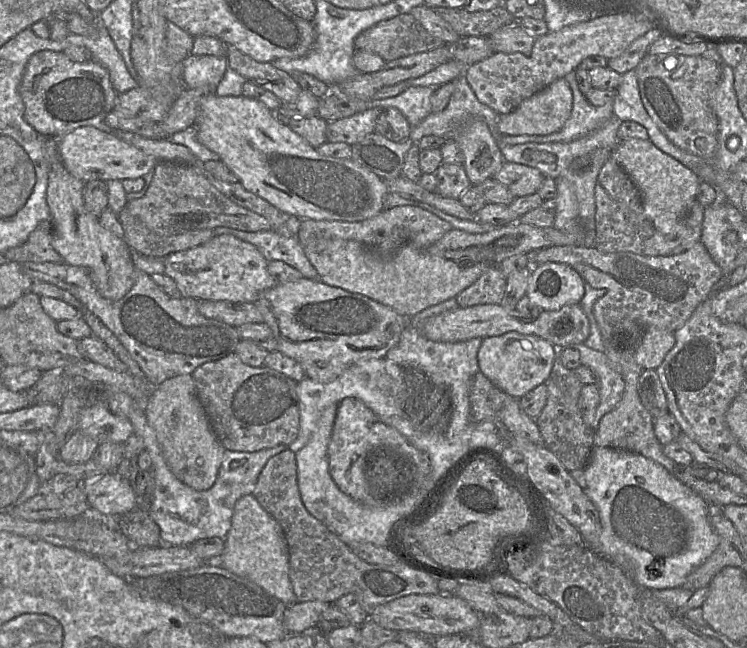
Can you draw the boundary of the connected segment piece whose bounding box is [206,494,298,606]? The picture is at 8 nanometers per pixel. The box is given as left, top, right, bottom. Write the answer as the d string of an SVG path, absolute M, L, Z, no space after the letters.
M252 495L242 496L235 504L232 526L225 538L225 549L217 560L206 563L221 566L251 580L287 606L298 602L289 575L289 547L280 523Z

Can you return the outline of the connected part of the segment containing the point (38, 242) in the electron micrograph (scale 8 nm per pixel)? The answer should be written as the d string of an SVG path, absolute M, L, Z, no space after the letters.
M50 219L40 222L27 240L8 249L4 257L10 262L52 262L61 263L62 257L52 246L52 224Z

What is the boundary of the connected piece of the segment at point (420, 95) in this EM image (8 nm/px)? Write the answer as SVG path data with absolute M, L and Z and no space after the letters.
M412 86L394 97L371 99L367 108L396 108L406 117L412 128L431 113L430 100L435 88L437 87Z

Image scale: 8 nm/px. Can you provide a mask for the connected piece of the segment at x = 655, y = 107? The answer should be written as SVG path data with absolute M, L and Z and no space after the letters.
M647 54L634 70L637 76L642 103L658 128L680 149L702 159L713 159L719 146L719 123L711 107L711 97L712 92L722 79L719 65L703 56Z

